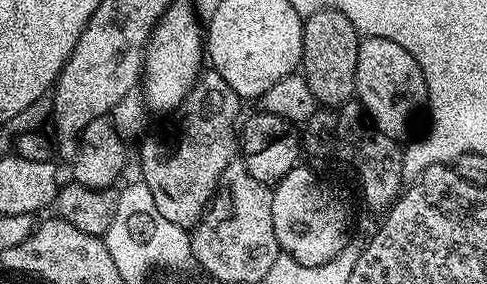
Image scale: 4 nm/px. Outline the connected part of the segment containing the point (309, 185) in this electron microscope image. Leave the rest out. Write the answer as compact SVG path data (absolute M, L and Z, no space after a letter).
M305 165L295 166L281 181L275 183L272 190L272 228L275 229L278 247L283 253L291 255L300 264L316 267L334 258L345 246L348 216L345 206L334 196L329 186L310 170L312 168L309 165Z

